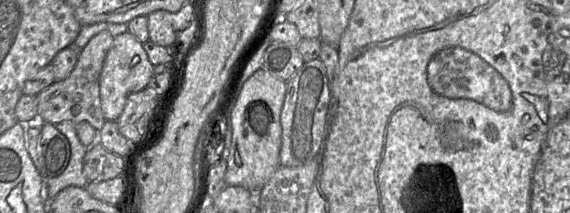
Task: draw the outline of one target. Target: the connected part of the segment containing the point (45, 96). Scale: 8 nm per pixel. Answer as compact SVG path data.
M101 31L79 51L78 61L64 80L57 81L37 95L38 115L51 124L71 121L74 124L88 122L100 131L105 123L100 99L100 75L114 37L108 31Z

